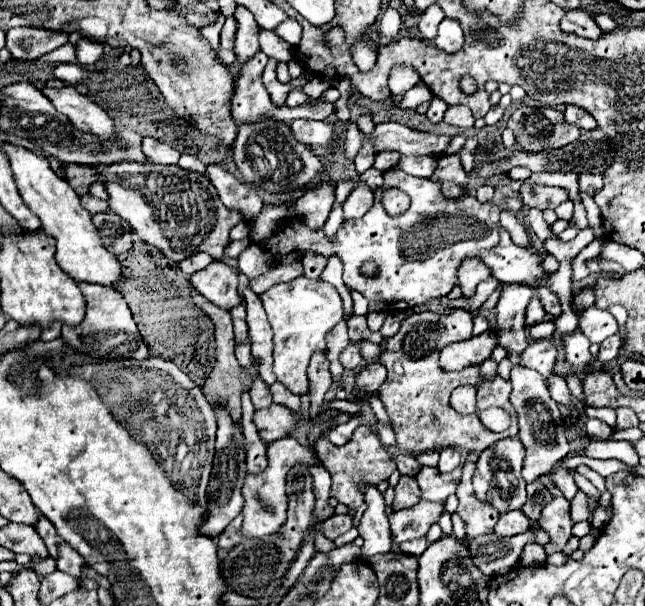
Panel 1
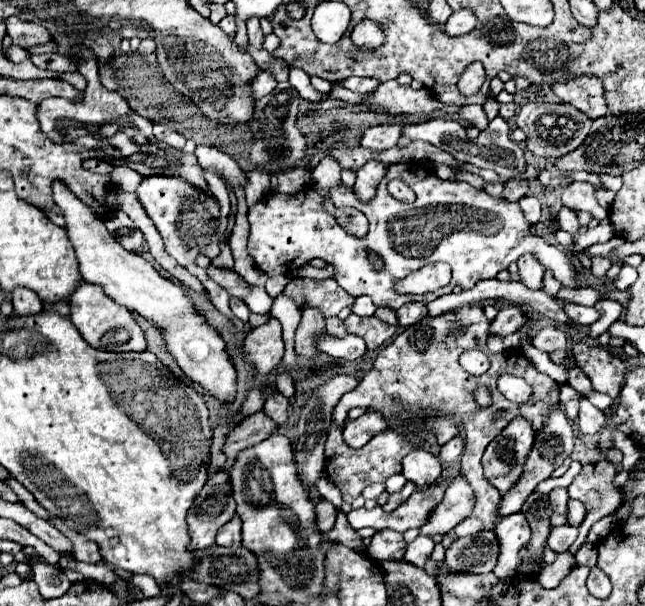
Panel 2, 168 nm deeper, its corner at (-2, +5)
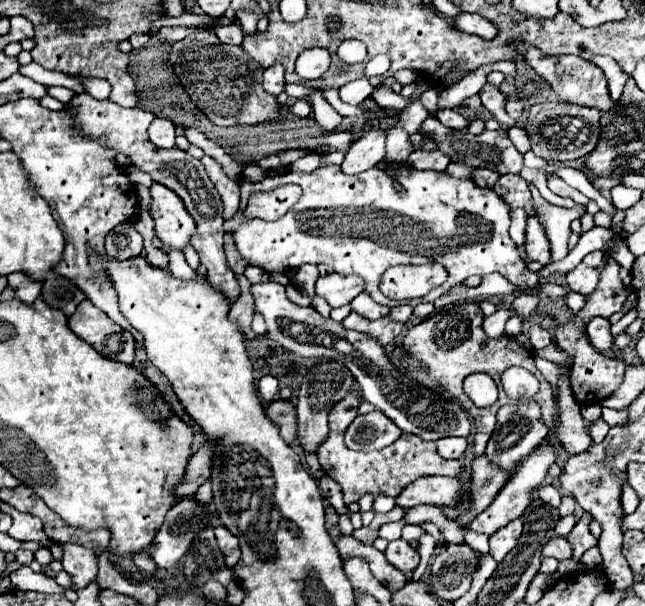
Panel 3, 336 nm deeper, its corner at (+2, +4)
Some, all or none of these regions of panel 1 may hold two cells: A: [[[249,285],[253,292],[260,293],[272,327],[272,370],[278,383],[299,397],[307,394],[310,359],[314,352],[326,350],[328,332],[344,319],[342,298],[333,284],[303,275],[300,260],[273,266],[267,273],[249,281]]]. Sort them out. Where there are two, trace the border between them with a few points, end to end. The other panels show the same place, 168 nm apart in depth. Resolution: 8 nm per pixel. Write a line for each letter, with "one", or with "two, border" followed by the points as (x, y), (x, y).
A: two, border (302, 275), (298, 275), (287, 282), (275, 283), (260, 293)

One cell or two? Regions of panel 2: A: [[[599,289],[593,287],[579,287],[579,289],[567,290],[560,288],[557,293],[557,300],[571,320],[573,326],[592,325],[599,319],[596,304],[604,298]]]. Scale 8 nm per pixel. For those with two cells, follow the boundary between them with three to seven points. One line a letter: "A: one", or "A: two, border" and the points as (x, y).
A: two, border (561, 301), (569, 299), (579, 304), (595, 306)

